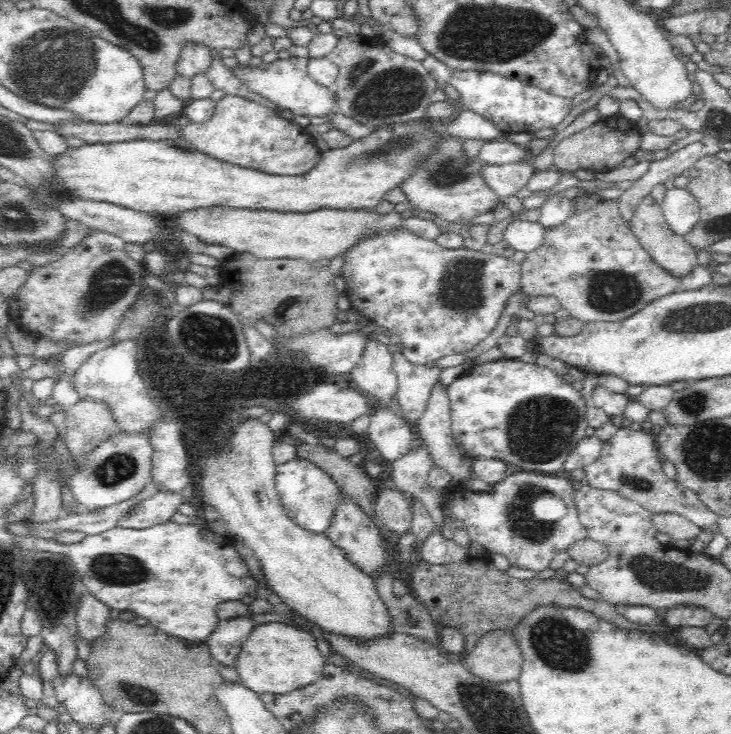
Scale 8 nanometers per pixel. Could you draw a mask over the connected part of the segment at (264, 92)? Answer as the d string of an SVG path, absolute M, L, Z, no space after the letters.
M290 57L277 59L270 63L264 61L260 66L238 64L232 74L250 90L259 94L268 102L275 104L278 110L290 110L295 117L329 117L334 113L335 96L332 88L320 86L307 71L309 57Z

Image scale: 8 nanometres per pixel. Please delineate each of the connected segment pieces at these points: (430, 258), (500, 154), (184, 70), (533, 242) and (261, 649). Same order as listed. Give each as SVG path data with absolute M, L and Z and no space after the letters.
M401 227L397 230L392 230L392 232L384 232L384 234L372 234L372 236L368 236L362 242L358 240L358 244L352 246L350 250L346 250L346 254L343 256L341 276L345 280L344 294L350 301L350 307L360 313L361 319L371 322L377 328L380 328L381 332L398 336L400 343L404 345L404 349L400 354L404 356L405 360L414 365L431 366L434 365L436 360L440 363L445 363L453 354L465 355L481 341L485 341L486 338L493 334L510 298L518 292L518 288L521 286L521 265L518 265L511 258L490 254L481 250L468 250L464 247L456 250L442 248L436 241L422 238Z
M488 141L483 144L478 155L479 161L486 165L502 166L530 159L527 147L509 141Z
M186 41L182 45L180 54L178 55L175 71L178 75L182 75L188 79L191 79L198 73L205 74L206 69L211 65L211 54L212 50L206 47L206 45Z
M516 219L508 224L502 236L510 248L525 253L538 248L543 241L544 233L545 228L539 221Z
M282 622L256 624L233 664L240 684L258 694L286 694L308 686L322 678L326 665L327 658L308 631Z

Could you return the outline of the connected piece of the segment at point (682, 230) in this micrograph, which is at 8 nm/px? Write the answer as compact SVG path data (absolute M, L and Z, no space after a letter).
M684 187L668 189L660 206L670 229L684 236L699 218L699 204L696 197Z

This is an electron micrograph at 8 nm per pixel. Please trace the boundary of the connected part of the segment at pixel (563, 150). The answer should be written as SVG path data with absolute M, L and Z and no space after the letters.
M622 115L600 118L598 122L566 137L553 150L552 168L558 172L574 172L578 168L594 172L608 172L622 166L626 158L630 158L640 150L641 129L636 122Z

